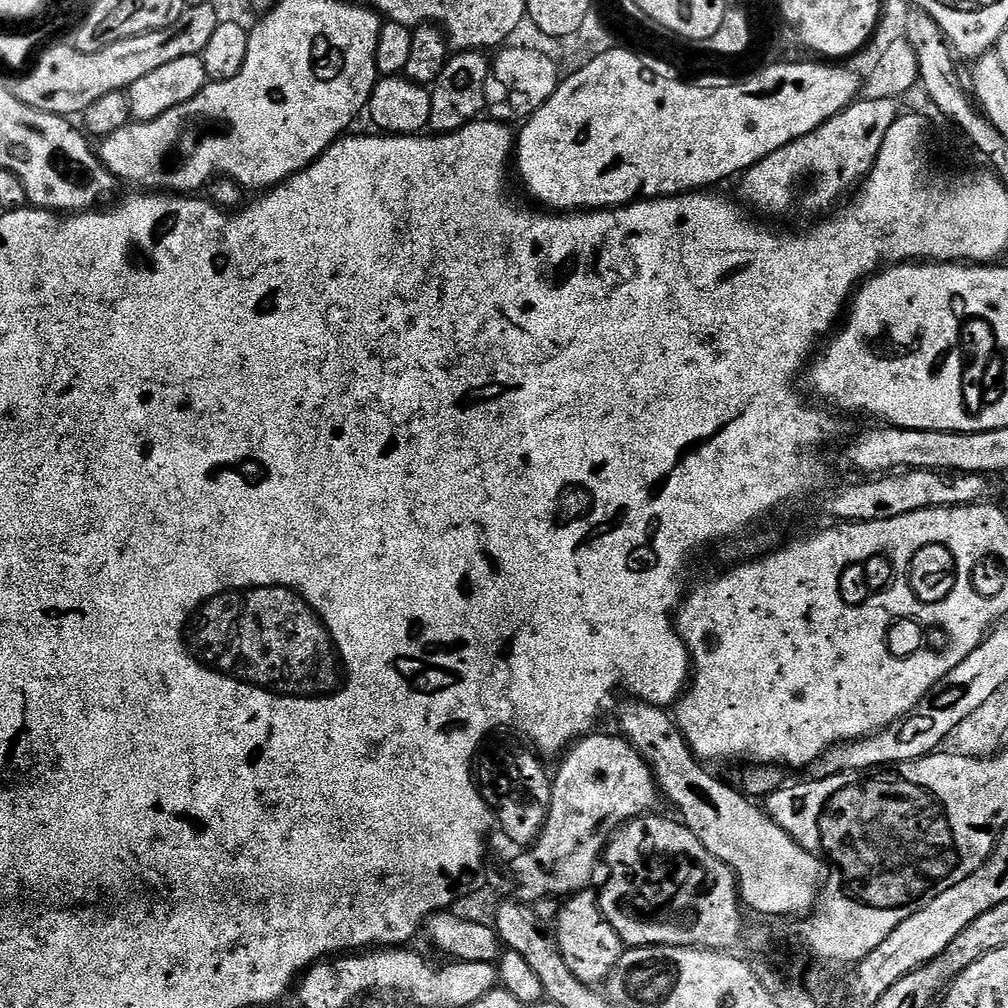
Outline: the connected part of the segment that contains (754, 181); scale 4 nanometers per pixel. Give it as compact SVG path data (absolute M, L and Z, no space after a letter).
M892 98L887 100L857 99L834 118L830 118L822 126L815 128L810 134L782 146L782 150L774 150L774 154L762 158L762 162L758 162L743 173L741 180L744 181L740 184L740 192L745 200L743 203L749 209L752 207L754 211L761 212L764 216L817 215L816 217L819 217L835 209L845 199L843 196L848 191L851 193L872 169L872 163L876 160L878 150L882 146L886 130L890 130L890 126L897 118L896 104L897 101Z

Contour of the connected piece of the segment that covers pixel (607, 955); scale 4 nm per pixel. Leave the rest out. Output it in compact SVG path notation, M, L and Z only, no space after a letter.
M592 890L575 893L563 901L556 913L554 935L562 958L566 958L566 966L570 966L570 974L583 984L603 985L626 951L614 926L606 922L597 893Z

